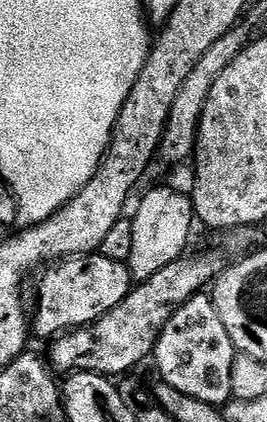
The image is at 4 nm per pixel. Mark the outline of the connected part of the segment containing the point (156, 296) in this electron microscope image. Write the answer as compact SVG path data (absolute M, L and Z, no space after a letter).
M217 252L180 256L178 260L171 262L171 266L163 266L163 270L151 274L151 278L140 281L122 304L103 314L88 328L74 328L73 331L56 337L50 343L53 345L49 348L49 358L47 356L48 367L62 377L71 376L74 372L94 372L106 378L132 373L129 371L136 364L150 359L157 338L169 319L192 296L202 295L226 267L227 260Z

